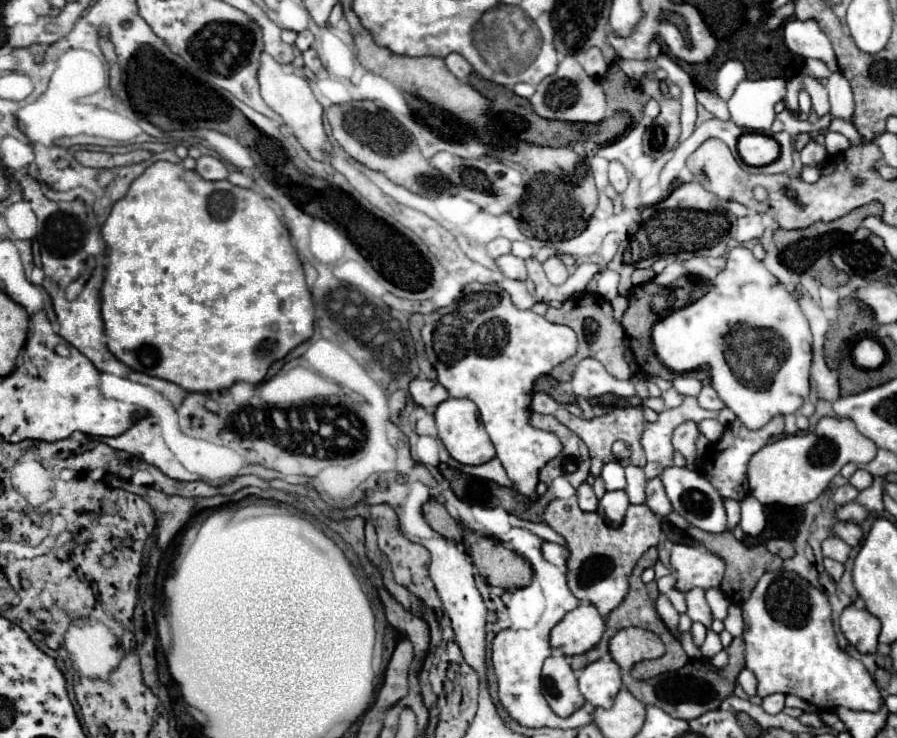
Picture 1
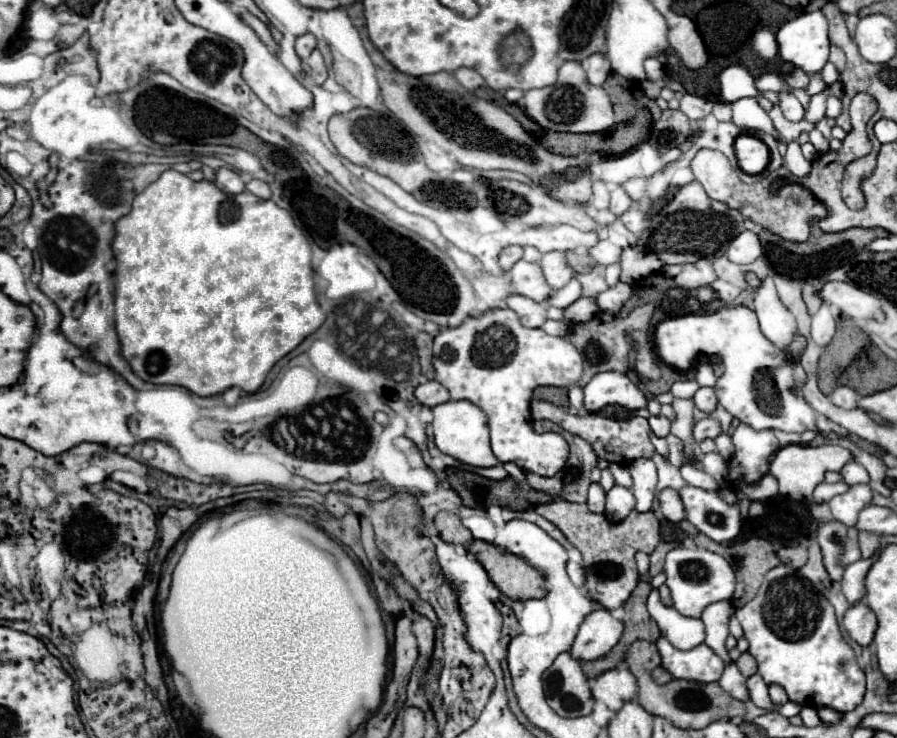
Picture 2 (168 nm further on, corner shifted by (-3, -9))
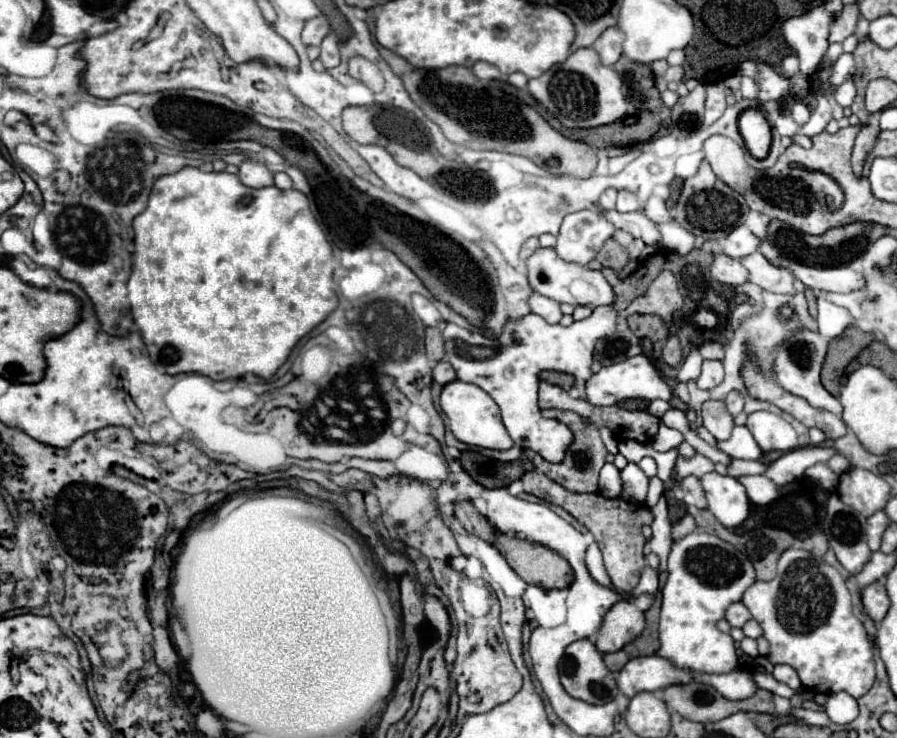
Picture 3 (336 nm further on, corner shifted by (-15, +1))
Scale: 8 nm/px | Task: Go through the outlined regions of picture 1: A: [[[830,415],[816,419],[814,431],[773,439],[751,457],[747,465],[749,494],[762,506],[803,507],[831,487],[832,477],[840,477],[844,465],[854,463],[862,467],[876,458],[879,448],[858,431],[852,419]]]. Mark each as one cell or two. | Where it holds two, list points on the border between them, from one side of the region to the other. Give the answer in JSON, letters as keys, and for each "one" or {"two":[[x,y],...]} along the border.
{"A":"one"}

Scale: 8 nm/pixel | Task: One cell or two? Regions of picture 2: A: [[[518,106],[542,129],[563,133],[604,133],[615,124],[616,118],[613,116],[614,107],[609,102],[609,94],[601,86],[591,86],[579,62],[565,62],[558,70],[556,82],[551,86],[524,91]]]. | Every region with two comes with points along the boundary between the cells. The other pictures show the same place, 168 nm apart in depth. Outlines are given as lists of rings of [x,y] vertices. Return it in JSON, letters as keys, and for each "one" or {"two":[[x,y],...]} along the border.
{"A":"one"}

